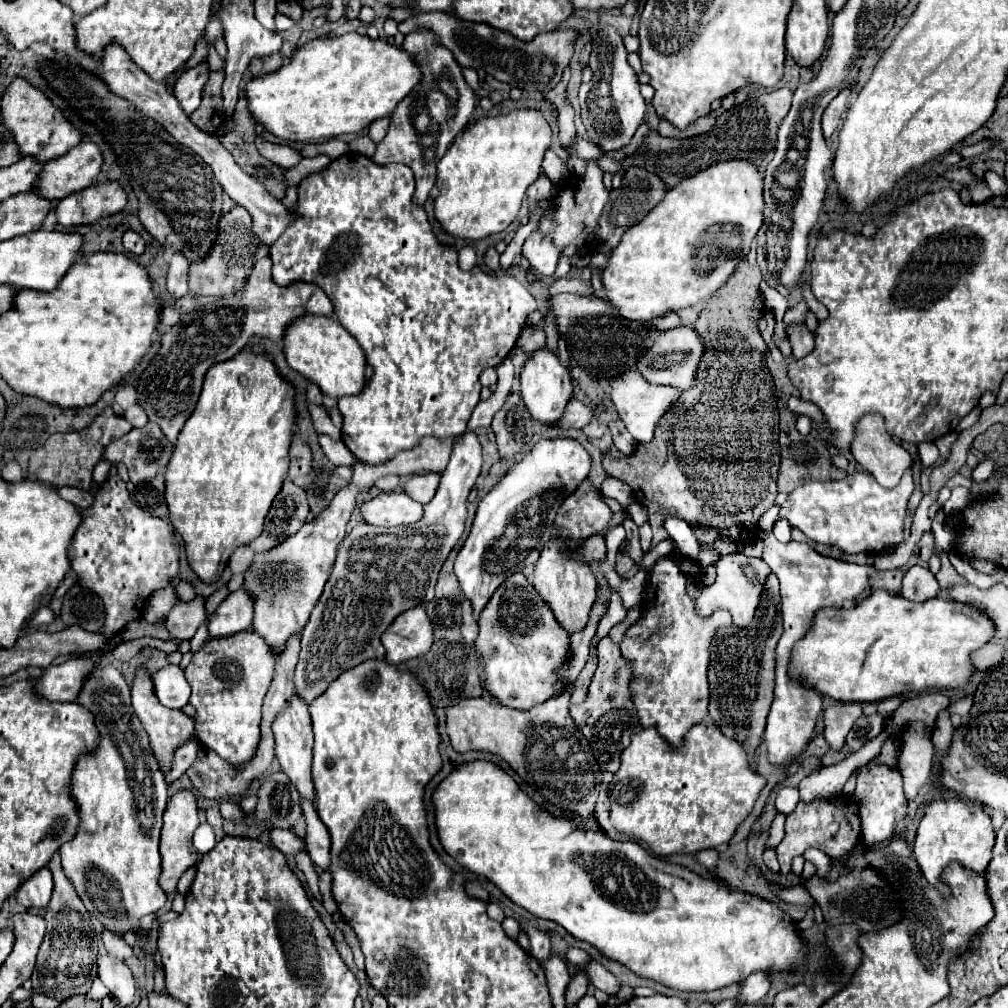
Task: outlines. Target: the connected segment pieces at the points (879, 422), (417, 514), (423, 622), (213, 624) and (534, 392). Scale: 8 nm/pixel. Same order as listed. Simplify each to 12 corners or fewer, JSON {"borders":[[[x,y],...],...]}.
{"borders":[[[881,415],[855,423],[853,459],[885,489],[897,487],[911,455]],[[403,491],[379,493],[359,505],[375,527],[411,525],[423,505]],[[413,607],[387,627],[381,643],[391,665],[431,649],[433,623]],[[233,591],[207,623],[215,639],[245,631],[253,599]],[[547,349],[521,369],[521,397],[543,425],[573,395],[569,369]]]}

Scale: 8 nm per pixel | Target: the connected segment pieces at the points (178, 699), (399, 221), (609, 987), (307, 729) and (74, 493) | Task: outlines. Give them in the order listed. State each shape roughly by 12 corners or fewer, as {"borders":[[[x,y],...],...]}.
{"borders":[[[179,665],[151,675],[161,705],[181,709],[189,703],[189,683]],[[413,171],[299,183],[273,281],[319,285],[373,377],[343,443],[463,433],[533,295],[461,271]],[[597,961],[583,967],[589,983],[607,995],[619,989],[617,979]],[[293,695],[273,721],[275,755],[301,797],[315,799],[313,731]],[[57,487],[57,493],[65,501],[79,509],[93,503],[91,491],[77,487]]]}

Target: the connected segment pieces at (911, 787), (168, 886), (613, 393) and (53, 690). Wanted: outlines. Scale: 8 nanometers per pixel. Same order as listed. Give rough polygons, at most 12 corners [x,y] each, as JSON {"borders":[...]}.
{"borders":[[[911,723],[903,735],[899,771],[915,799],[933,767],[931,731]],[[191,791],[175,793],[163,815],[161,889],[171,895],[195,865],[199,827]],[[637,371],[609,381],[607,401],[639,443],[653,439],[679,389]],[[93,661],[51,665],[35,691],[47,701],[75,701]]]}

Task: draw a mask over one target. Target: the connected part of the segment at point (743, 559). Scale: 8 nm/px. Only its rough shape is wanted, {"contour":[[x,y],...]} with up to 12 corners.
{"contour":[[741,553],[717,561],[717,579],[695,613],[727,609],[743,627],[755,615],[769,571]]}

